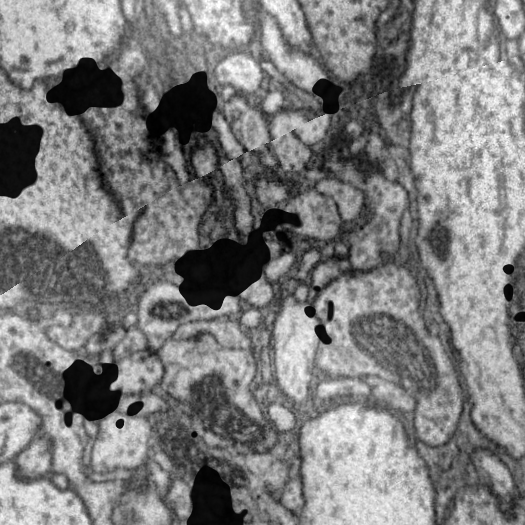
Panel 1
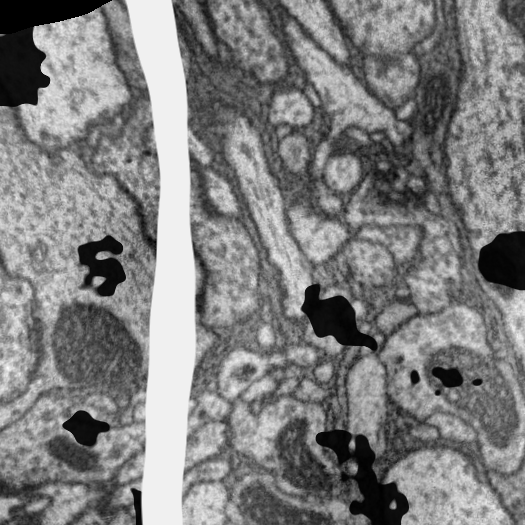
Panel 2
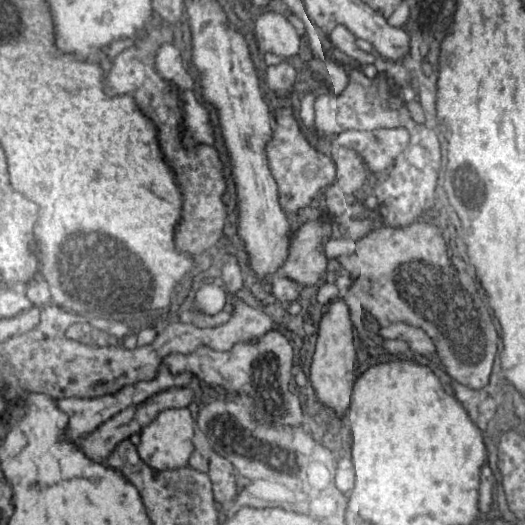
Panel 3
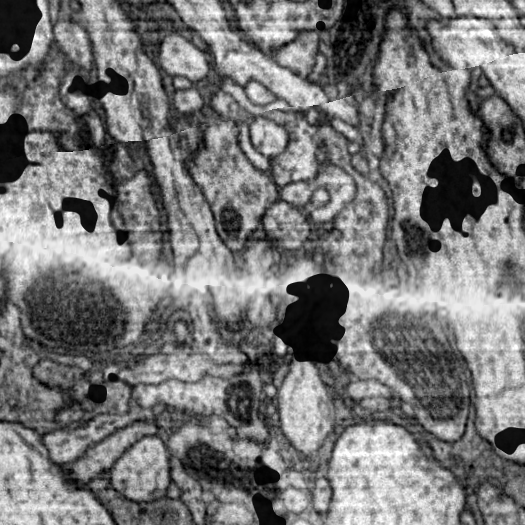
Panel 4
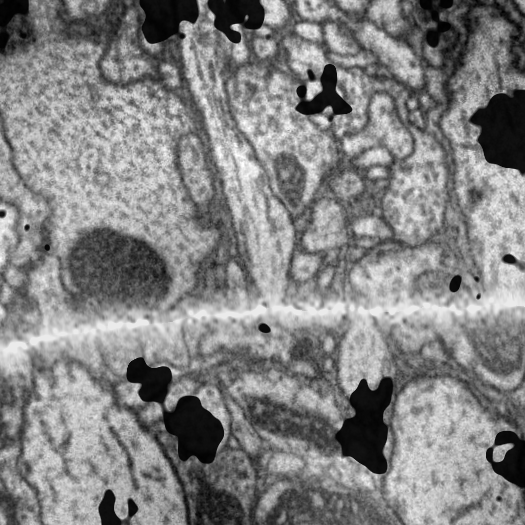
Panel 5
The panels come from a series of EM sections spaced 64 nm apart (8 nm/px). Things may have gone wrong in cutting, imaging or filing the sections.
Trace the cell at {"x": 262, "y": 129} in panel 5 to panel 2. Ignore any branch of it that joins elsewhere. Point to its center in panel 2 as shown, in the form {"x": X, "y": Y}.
{"x": 318, "y": 237}

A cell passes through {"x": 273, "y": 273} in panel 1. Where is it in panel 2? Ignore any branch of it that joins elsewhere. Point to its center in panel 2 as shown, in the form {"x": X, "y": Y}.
{"x": 360, "y": 309}

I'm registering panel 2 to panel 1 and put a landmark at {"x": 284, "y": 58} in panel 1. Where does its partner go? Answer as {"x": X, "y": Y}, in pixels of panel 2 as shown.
{"x": 338, "y": 97}

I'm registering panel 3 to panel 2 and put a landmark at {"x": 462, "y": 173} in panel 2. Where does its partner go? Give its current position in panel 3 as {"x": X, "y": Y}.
{"x": 450, "y": 85}

